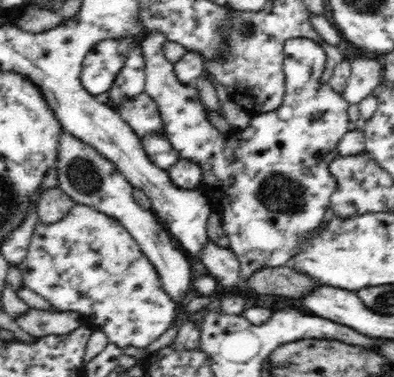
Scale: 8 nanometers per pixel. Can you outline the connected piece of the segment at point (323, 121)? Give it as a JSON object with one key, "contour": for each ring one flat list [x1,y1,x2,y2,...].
{"contour":[[148,33,140,45,145,58,145,93,155,100,165,135,179,158,200,165,200,191,222,214,222,228,230,240,231,251,240,263,240,279,248,280,254,271,262,267,286,264,297,253,309,232,320,226,326,207,330,206,330,197,337,182,327,168,339,156,337,144,348,132,349,102,328,83,321,82,327,61,325,50,310,39,287,40,283,46,286,83,281,105,276,110,252,116,244,130,233,130,224,135,210,123,210,111,194,84,185,85,178,81,173,63,162,54,163,48,156,42,156,34]]}

